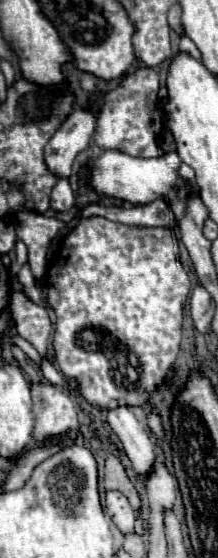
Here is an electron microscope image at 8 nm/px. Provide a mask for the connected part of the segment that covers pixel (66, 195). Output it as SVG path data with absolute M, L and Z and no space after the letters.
M59 178L53 192L51 192L51 208L57 212L67 212L67 210L71 210L73 204L75 204L75 196L69 186L69 180Z

